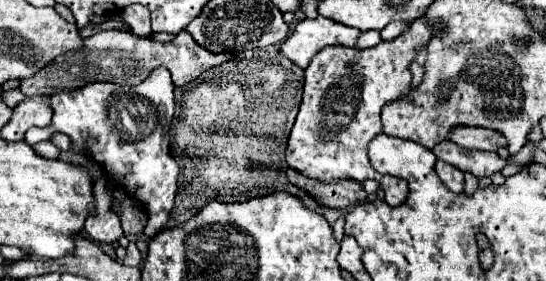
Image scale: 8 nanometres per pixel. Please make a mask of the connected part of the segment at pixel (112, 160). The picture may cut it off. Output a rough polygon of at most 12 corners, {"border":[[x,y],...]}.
{"border":[[174,84],[56,92],[48,128],[86,150],[144,204],[154,236],[170,216]]}

